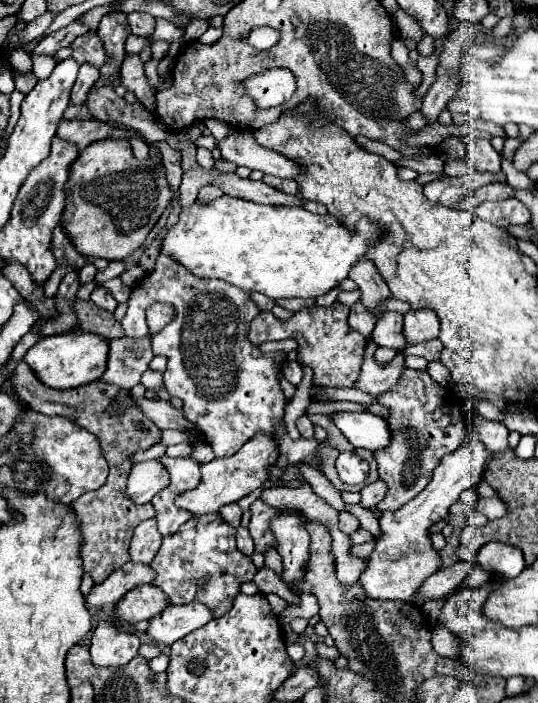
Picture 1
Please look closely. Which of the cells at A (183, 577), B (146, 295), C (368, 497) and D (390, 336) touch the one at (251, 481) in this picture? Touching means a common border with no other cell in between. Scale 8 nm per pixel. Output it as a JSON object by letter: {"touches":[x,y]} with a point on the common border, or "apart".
{"A":{"touches":[206,513]},"B":{"touches":[245,443]},"C":"apart","D":"apart"}

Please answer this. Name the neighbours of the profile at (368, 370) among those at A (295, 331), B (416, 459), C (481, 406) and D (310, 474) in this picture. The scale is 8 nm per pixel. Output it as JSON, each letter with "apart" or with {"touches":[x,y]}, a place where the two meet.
{"A":{"touches":[362,363]},"B":{"touches":[395,384]},"C":"apart","D":"apart"}

